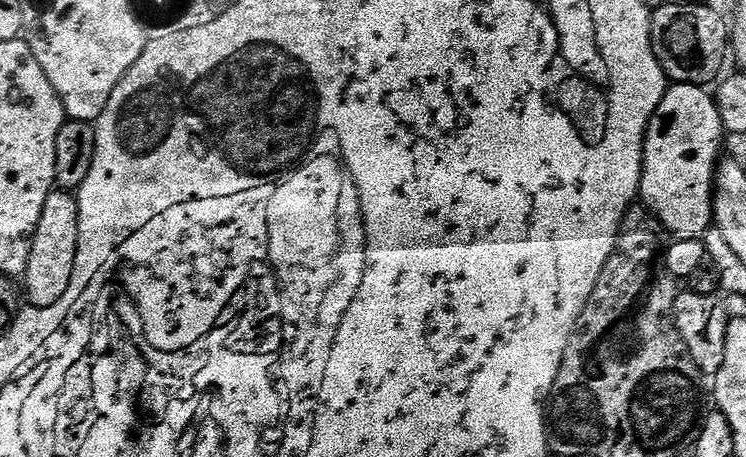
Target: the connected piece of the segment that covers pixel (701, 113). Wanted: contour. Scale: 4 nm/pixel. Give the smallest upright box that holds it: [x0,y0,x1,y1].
[639,83,726,240]

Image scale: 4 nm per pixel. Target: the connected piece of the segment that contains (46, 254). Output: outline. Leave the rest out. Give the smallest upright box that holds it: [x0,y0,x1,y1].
[22,190,78,307]

